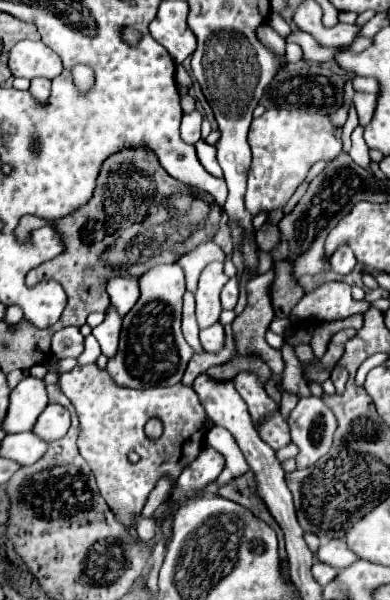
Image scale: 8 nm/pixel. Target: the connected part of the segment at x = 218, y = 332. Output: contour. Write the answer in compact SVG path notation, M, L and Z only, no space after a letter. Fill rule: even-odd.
M219 322L213 324L211 328L201 330L199 338L201 338L201 344L207 352L219 352L225 346L225 330Z

